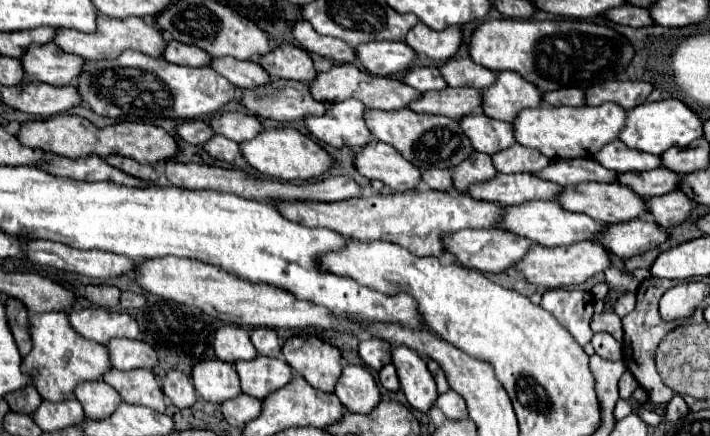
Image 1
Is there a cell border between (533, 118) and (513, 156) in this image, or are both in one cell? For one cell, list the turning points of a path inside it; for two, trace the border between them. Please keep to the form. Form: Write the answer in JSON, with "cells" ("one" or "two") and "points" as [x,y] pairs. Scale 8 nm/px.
{"cells":"two","points":[[517,142],[520,145],[523,145],[524,147],[529,147],[540,151],[542,155],[545,155],[546,157],[548,157],[548,159],[551,160]]}

